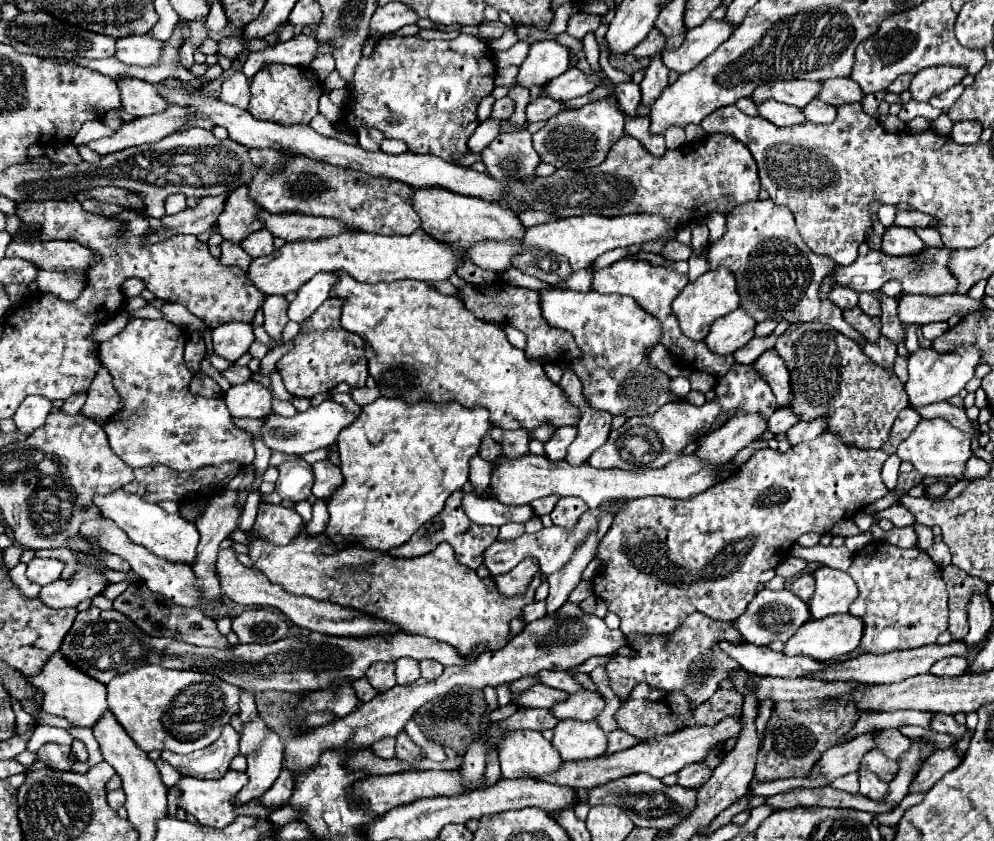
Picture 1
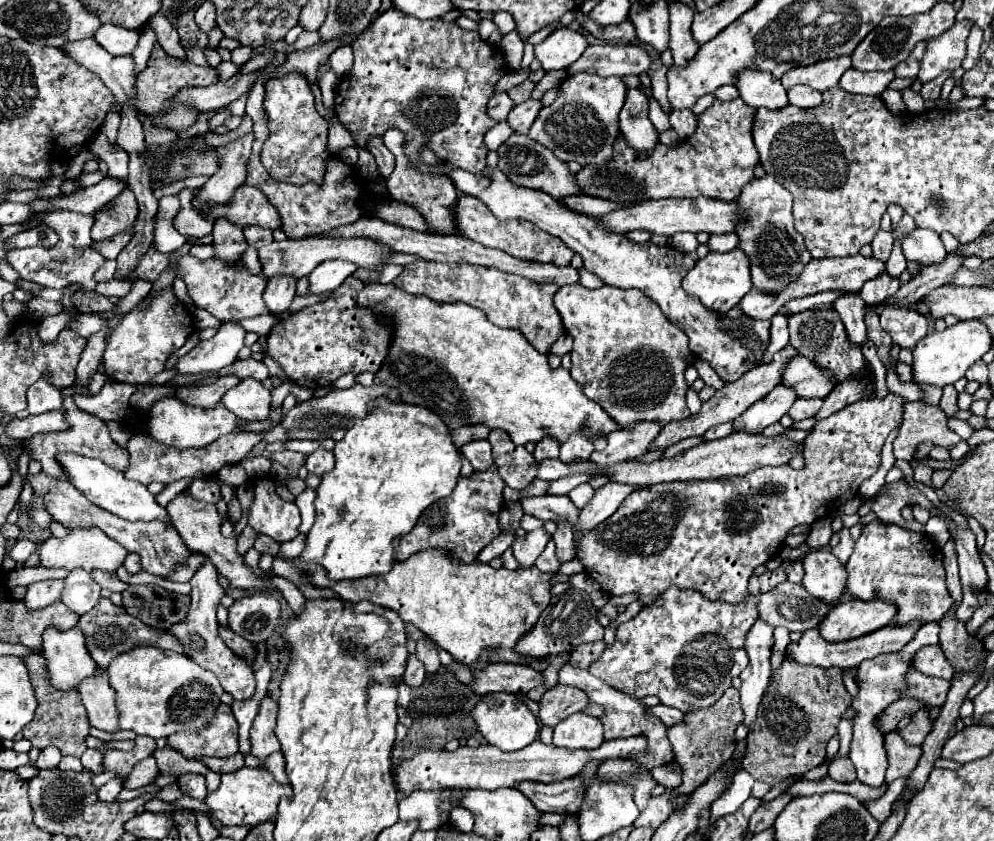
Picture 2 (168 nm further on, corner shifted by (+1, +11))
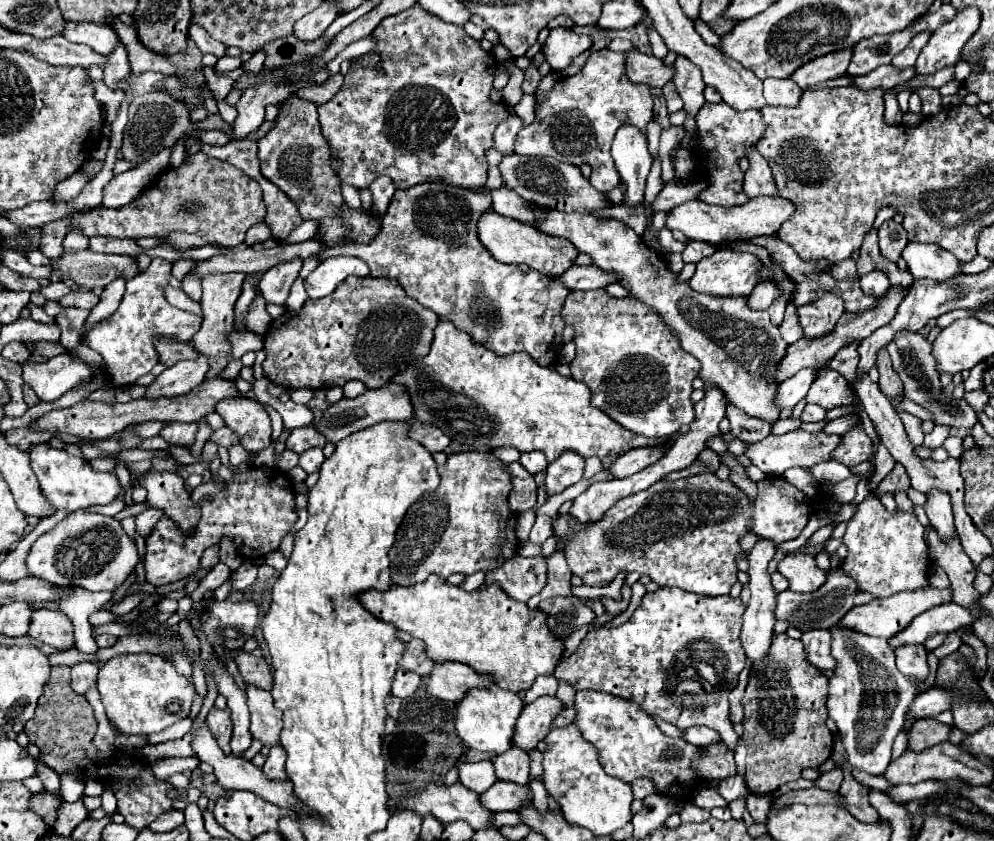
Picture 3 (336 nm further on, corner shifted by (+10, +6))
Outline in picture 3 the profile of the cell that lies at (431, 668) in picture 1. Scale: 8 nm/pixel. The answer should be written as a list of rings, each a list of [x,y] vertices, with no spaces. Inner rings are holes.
[[[412,638],[408,644],[406,644],[406,650],[404,650],[404,656],[400,658],[398,666],[400,668],[406,668],[410,672],[416,672],[420,676],[428,676],[432,672],[432,660],[426,656],[426,650],[424,650],[424,642]]]

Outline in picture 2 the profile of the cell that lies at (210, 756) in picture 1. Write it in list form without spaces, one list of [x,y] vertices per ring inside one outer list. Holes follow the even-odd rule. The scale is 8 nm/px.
[[[221,703],[209,729],[201,733],[175,733],[167,737],[167,745],[187,759],[229,757],[237,753],[237,721],[231,713],[231,707]]]

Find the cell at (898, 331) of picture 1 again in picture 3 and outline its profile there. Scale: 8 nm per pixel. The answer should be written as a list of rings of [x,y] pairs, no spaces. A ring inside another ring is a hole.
[[[898,332],[896,338],[888,344],[888,354],[892,358],[894,370],[898,372],[902,384],[904,384],[904,396],[922,406],[926,412],[932,414],[934,424],[942,426],[954,426],[954,428],[974,428],[978,422],[978,416],[974,408],[962,398],[962,400],[950,400],[950,394],[942,390],[940,384],[940,372],[936,370],[936,358],[932,358],[932,344],[920,336],[918,332]]]

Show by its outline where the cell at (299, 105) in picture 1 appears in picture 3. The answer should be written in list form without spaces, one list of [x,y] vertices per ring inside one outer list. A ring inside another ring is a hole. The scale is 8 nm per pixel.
[[[290,96],[288,102],[280,106],[276,126],[266,136],[262,136],[258,140],[258,158],[260,158],[262,174],[270,182],[274,182],[298,206],[302,220],[314,220],[318,224],[318,232],[314,234],[314,238],[320,238],[320,242],[324,242],[324,244],[346,244],[346,242],[368,244],[380,232],[380,218],[378,216],[374,216],[372,212],[362,210],[362,208],[354,210],[344,202],[342,192],[340,192],[340,180],[330,166],[330,146],[320,132],[318,112],[316,112],[316,106],[312,102]]]

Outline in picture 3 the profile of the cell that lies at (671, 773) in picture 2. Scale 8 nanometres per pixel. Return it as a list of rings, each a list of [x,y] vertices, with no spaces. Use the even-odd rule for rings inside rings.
[[[638,778],[638,780],[634,780],[630,786],[632,786],[632,792],[634,792],[634,798],[636,798],[636,800],[642,800],[642,798],[646,798],[648,794],[654,792],[654,786],[652,786],[652,782],[648,782],[648,778]]]

